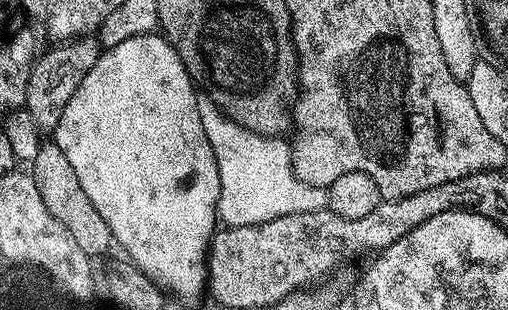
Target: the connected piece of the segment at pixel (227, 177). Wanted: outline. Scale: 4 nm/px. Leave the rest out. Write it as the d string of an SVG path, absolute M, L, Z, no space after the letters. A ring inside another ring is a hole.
M206 97L198 98L198 115L202 117L202 129L206 129L206 141L210 141L210 149L214 149L214 157L218 161L218 181L220 192L218 193L218 205L216 214L224 212L225 219L234 223L252 222L256 219L264 219L264 216L294 213L310 213L311 211L322 211L328 207L328 192L323 187L311 187L304 183L294 173L292 168L292 155L287 142L282 145L266 143L247 131L232 125L231 114L222 112L216 108L216 103Z

